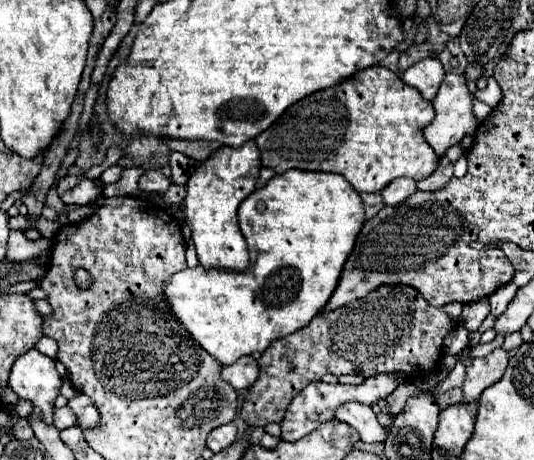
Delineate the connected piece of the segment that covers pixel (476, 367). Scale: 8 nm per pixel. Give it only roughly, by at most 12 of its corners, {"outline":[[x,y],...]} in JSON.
{"outline":[[498,347],[466,361],[464,403],[478,401],[506,371],[508,353]]}

